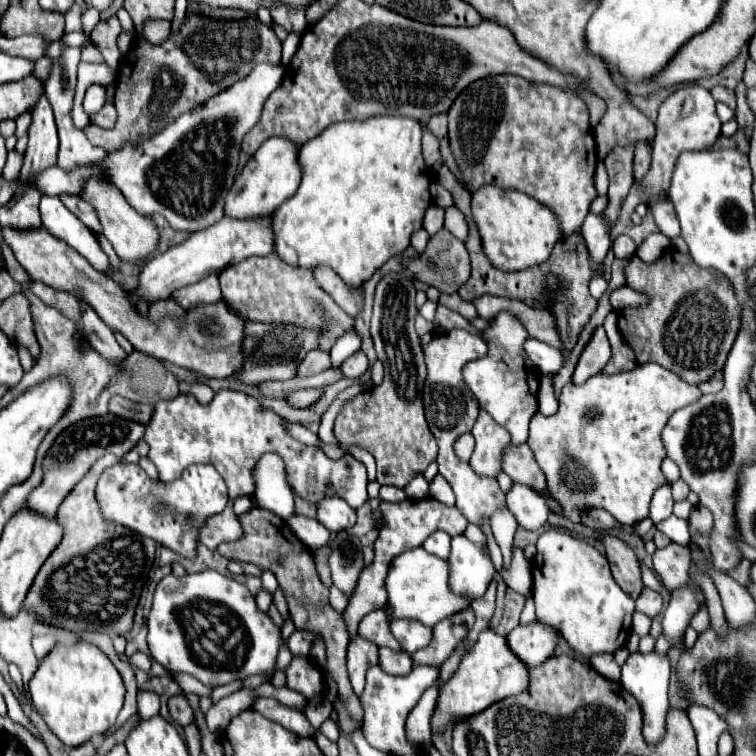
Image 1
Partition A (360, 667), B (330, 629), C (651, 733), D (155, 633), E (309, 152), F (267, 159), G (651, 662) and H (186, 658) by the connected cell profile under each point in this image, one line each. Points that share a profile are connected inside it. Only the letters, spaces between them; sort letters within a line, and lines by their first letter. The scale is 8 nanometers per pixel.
A
B
C G
D H
E
F

